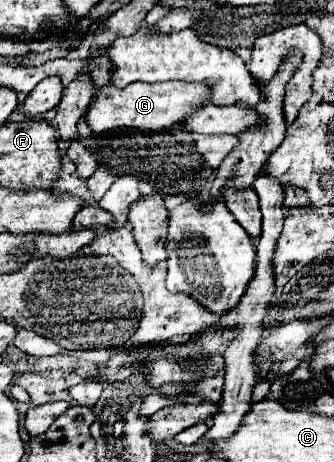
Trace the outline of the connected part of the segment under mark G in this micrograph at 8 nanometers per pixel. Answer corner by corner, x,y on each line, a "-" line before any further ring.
161,81
161,83
129,83
125,89
115,89
113,85
97,91
95,101
87,109
87,123
93,133
107,133
117,127
135,127
143,131
171,129
181,123
181,117
193,109
193,105
209,105
211,87
205,83
185,83
185,81

